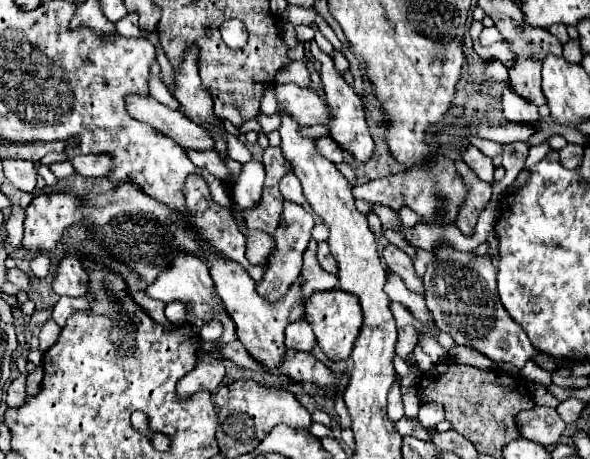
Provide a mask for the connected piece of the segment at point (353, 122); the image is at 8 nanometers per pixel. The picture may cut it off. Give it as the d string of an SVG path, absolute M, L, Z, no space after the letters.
M311 42L311 56L315 60L319 60L321 64L321 80L325 84L325 102L327 106L331 106L331 122L327 124L329 132L331 132L331 138L337 142L339 148L347 150L349 154L355 156L357 162L365 164L369 158L371 158L371 152L375 148L375 144L371 144L371 134L369 134L369 128L367 128L367 122L365 122L365 112L363 112L363 102L361 98L353 92L353 88L337 74L335 66L333 66L333 60L319 50L317 42Z

